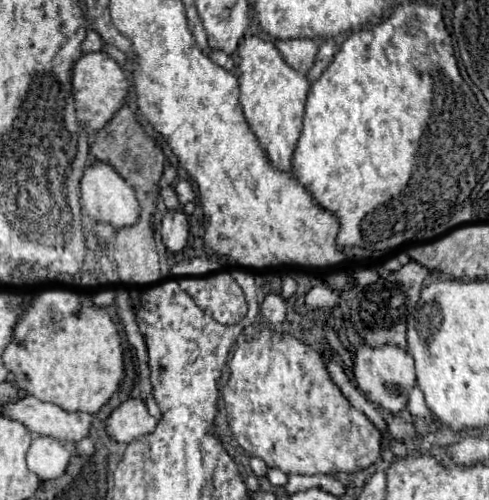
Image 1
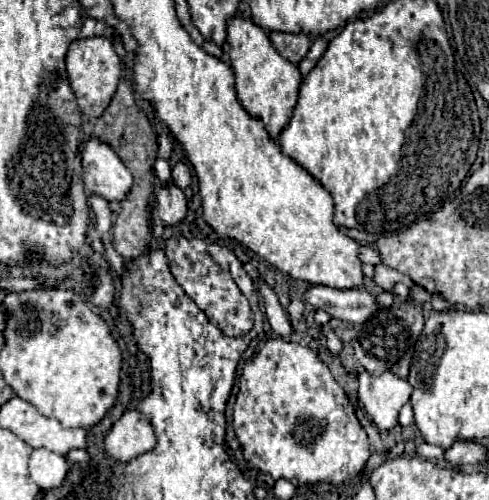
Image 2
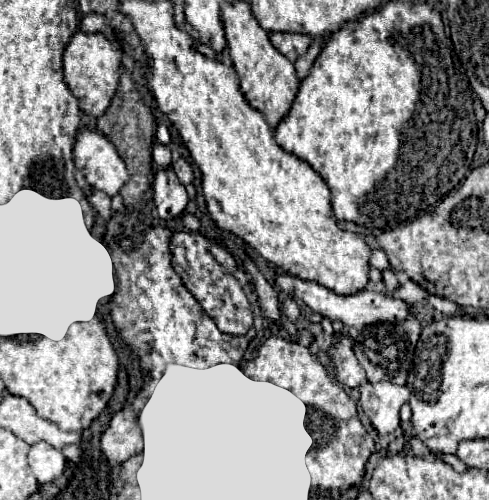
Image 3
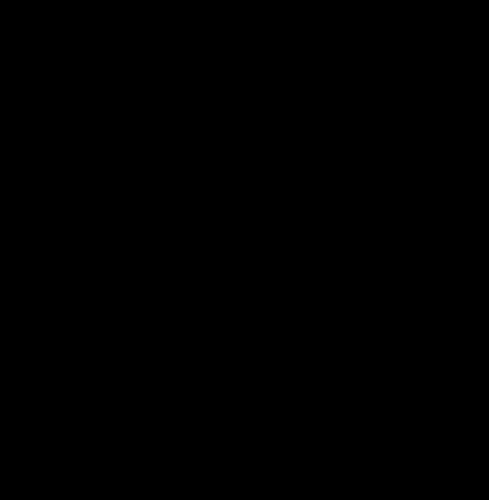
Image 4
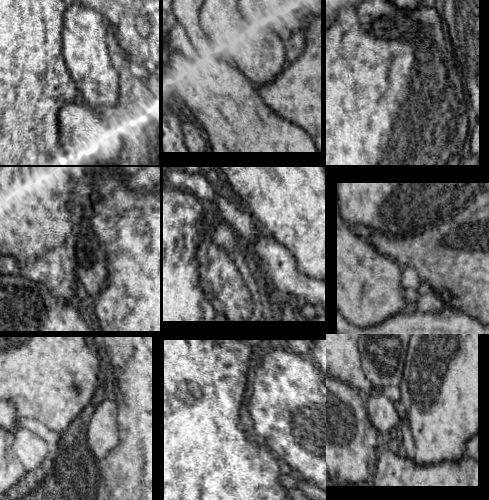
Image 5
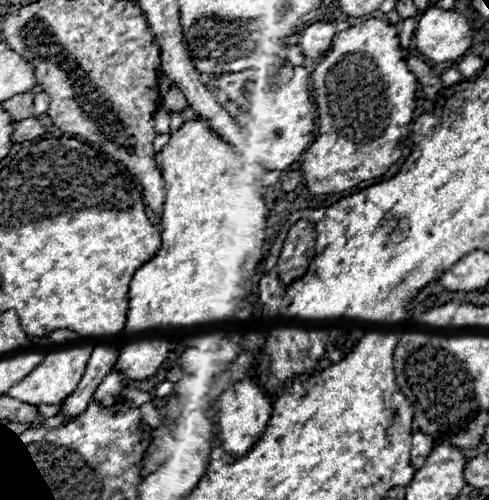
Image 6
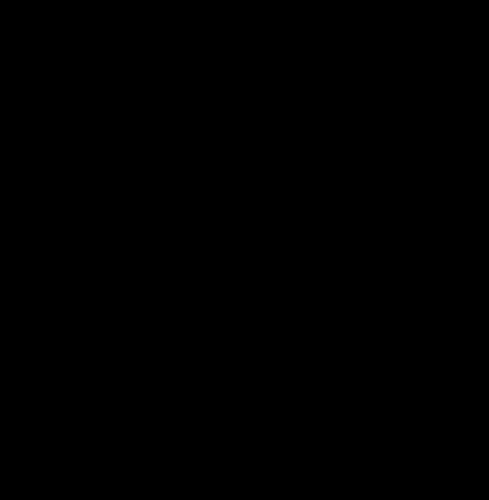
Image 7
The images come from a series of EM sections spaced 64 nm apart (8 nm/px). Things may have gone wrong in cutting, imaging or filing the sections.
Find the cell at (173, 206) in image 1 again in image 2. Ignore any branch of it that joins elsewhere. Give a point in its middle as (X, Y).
(163, 169)

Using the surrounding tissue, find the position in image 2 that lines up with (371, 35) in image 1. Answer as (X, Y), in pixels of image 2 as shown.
(367, 26)

